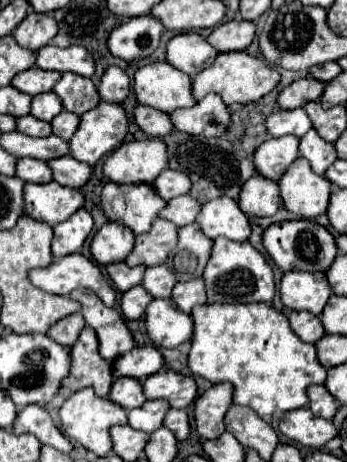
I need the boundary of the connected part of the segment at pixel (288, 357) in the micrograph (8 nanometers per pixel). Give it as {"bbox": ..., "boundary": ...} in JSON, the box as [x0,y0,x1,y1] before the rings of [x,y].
{"bbox":[187,302,327,416],"boundary":[[[263,302],[233,304],[233,306],[213,306],[203,304],[191,310],[193,336],[191,350],[187,356],[187,366],[195,376],[209,380],[211,384],[229,382],[233,386],[233,404],[249,406],[257,416],[273,416],[275,412],[289,412],[307,406],[305,390],[309,384],[323,384],[327,370],[317,362],[317,352],[313,344],[305,344],[291,332],[289,320],[275,308]]]}

